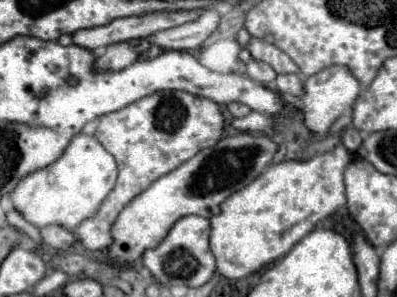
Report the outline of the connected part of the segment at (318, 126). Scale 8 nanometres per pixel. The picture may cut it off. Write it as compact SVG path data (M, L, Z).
M346 66L324 68L322 72L316 72L314 76L308 76L304 80L304 86L306 86L306 94L302 96L304 122L312 132L316 132L320 136L324 136L330 130L330 126L334 124L334 120L356 102L360 90L362 90L362 84L356 80L356 76Z

